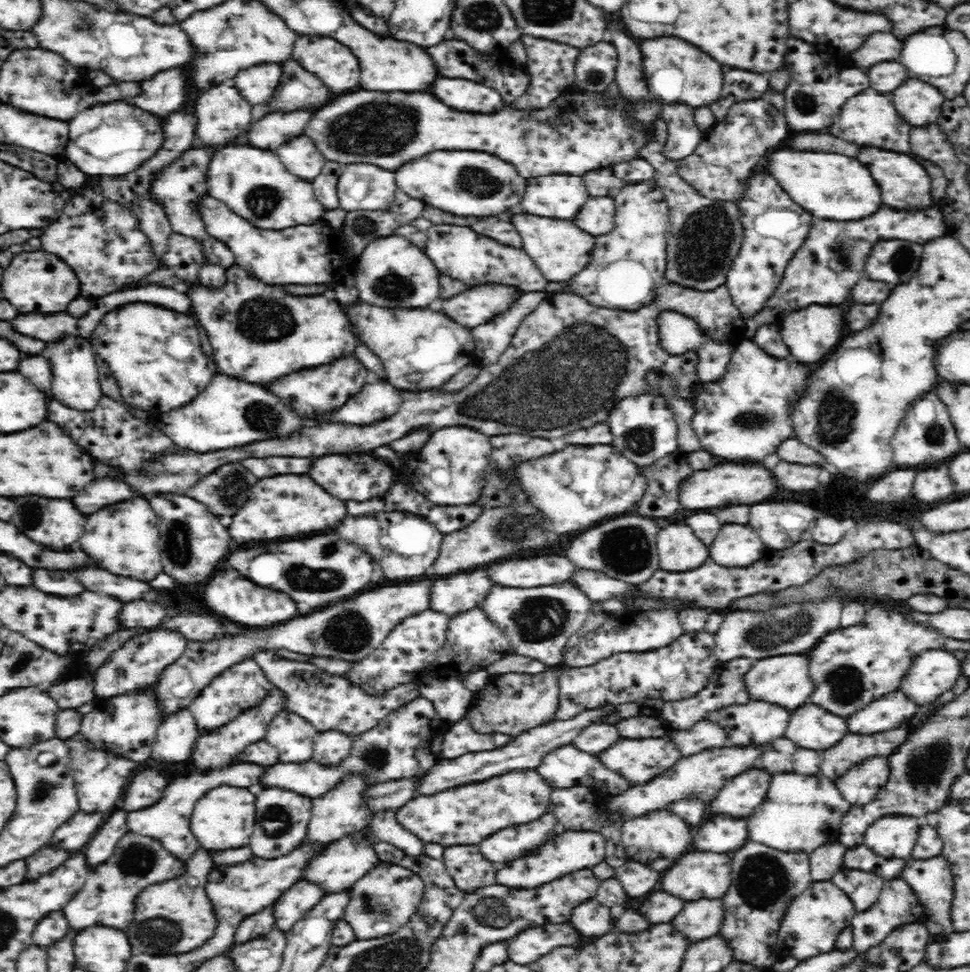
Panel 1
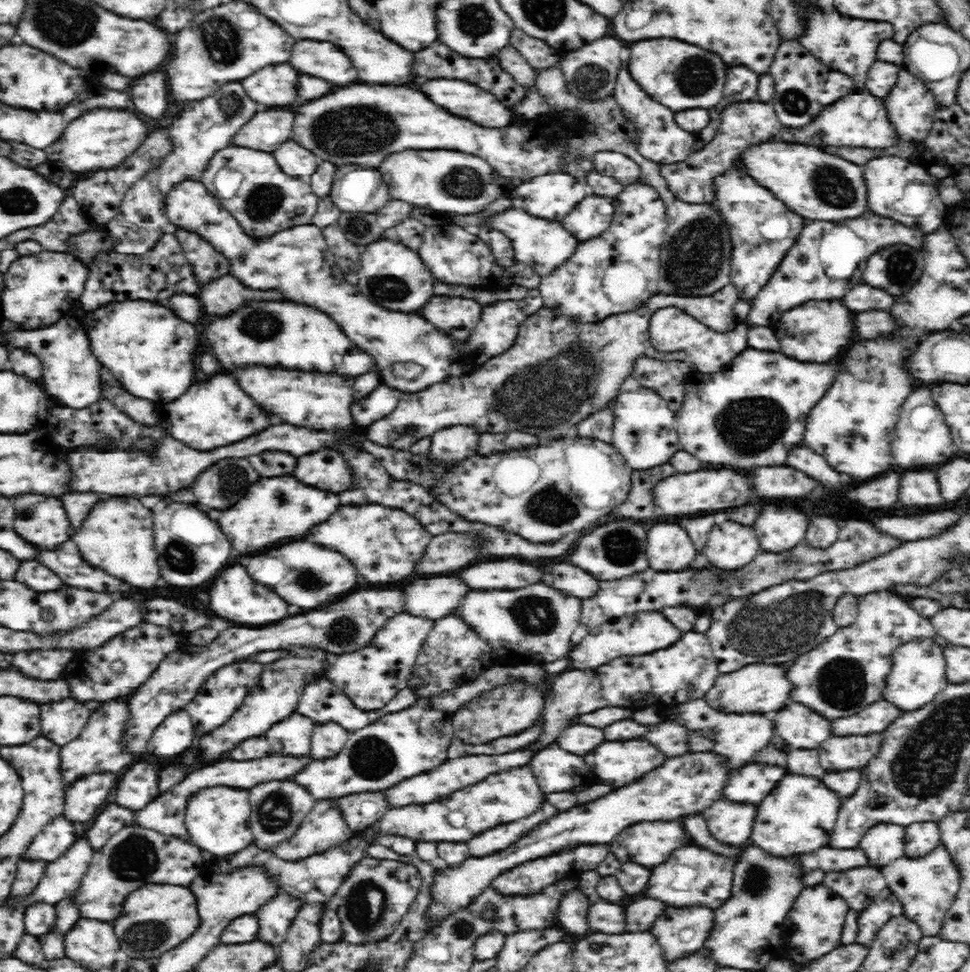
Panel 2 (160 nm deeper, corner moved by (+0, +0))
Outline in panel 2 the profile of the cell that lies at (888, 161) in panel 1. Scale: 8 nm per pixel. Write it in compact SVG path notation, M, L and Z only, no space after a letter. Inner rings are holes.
M894 155L871 158L864 164L864 176L868 182L868 208L870 211L890 216L892 202L908 184L932 184L931 177L923 165Z

